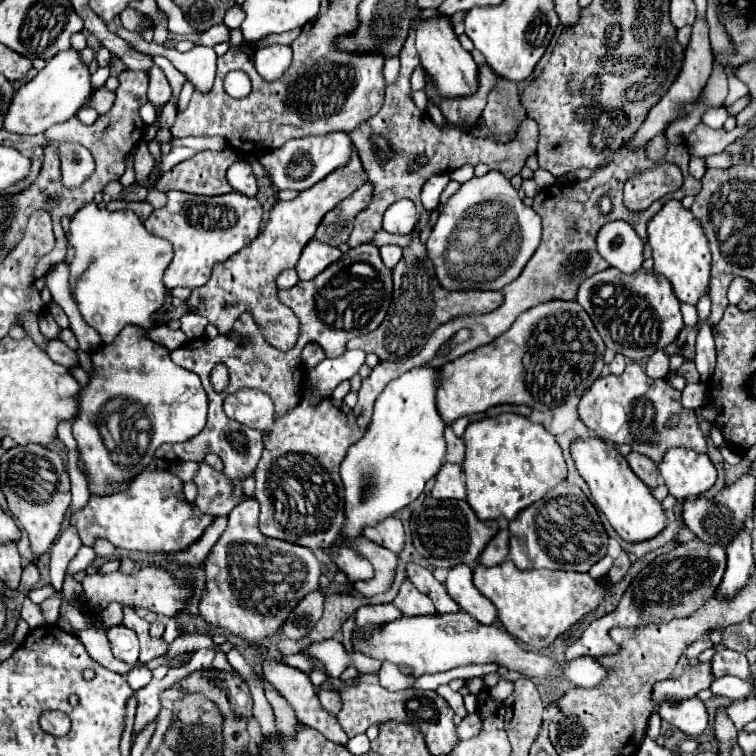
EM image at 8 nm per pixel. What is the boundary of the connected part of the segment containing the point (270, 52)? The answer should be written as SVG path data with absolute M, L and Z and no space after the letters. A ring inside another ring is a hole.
M270 45L270 47L262 47L256 51L254 55L254 65L256 71L266 79L266 81L274 81L280 79L284 75L284 71L290 67L292 63L292 49L286 45Z

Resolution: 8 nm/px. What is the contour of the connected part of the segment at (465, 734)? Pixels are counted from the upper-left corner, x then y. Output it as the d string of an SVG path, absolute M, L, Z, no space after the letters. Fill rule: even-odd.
M478 712L469 714L462 719L462 723L456 727L456 735L458 739L470 739L481 729L481 719Z

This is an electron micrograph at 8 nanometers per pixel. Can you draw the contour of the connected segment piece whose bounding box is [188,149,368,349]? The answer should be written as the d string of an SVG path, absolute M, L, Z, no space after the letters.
M352 149L350 161L344 167L326 175L326 179L302 191L296 199L278 201L270 213L264 231L248 247L238 251L238 255L232 255L230 259L216 263L206 285L192 289L192 295L188 297L188 311L206 317L214 327L218 327L220 333L228 333L234 327L234 321L240 317L240 313L252 311L254 319L264 327L266 339L274 347L278 349L294 347L298 337L298 319L290 309L286 309L276 299L278 289L274 281L280 271L296 265L302 253L302 245L314 237L316 227L322 221L322 215L326 215L326 211L336 207L336 203L340 203L346 195L354 193L366 181L368 177L360 163L358 151Z

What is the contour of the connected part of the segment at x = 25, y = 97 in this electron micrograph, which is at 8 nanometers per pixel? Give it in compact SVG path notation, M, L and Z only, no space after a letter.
M72 47L68 51L60 51L46 61L46 67L38 71L38 75L32 81L28 81L16 91L14 103L10 105L10 111L4 121L4 129L12 133L26 133L26 135L44 133L48 127L56 123L64 123L70 117L74 117L78 109L86 103L90 93L92 93L90 71L88 65L82 61L80 51Z

